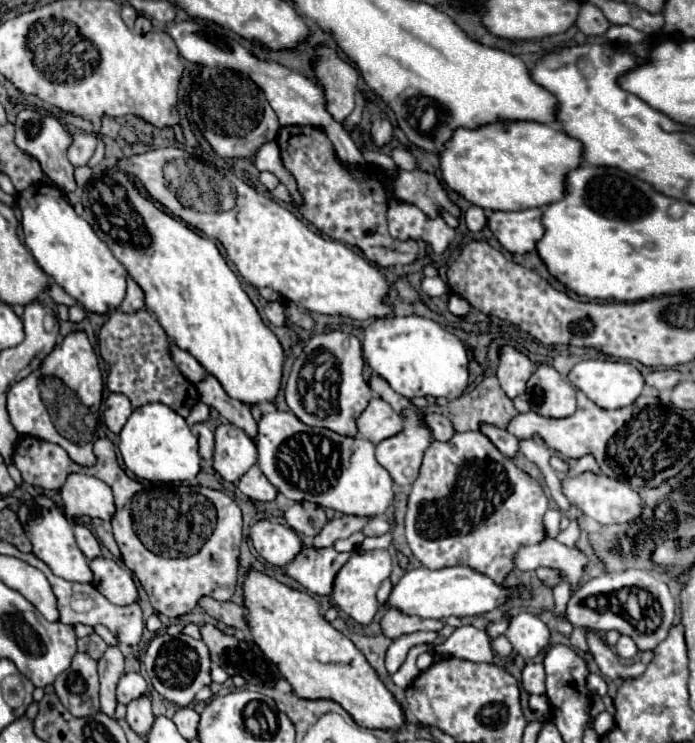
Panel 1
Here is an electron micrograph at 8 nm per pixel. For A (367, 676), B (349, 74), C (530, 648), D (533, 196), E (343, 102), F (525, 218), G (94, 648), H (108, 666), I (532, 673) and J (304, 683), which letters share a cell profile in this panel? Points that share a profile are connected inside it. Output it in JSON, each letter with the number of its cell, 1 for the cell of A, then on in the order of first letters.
{"A":1,"B":2,"C":3,"D":4,"E":2,"F":5,"G":6,"H":7,"I":8,"J":1}

